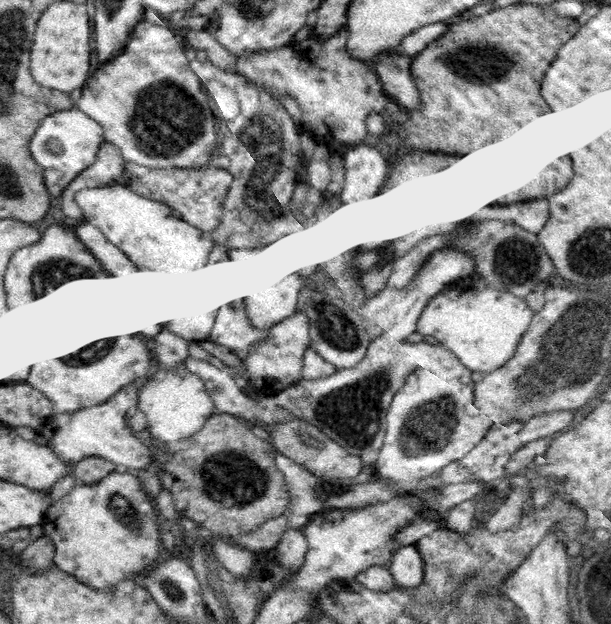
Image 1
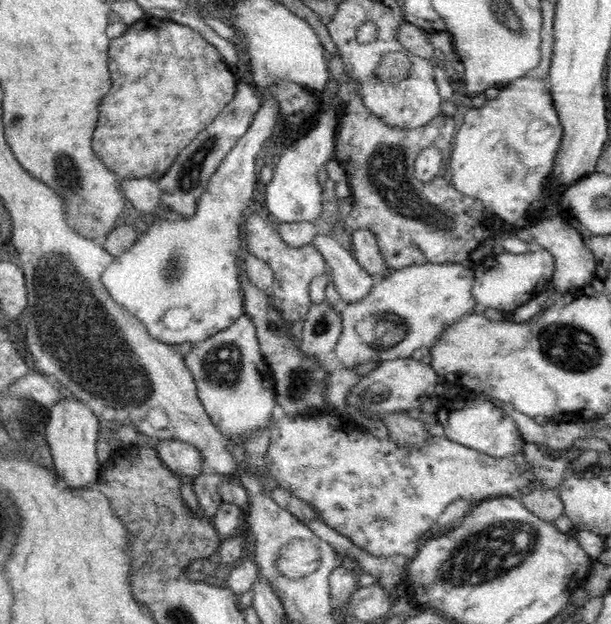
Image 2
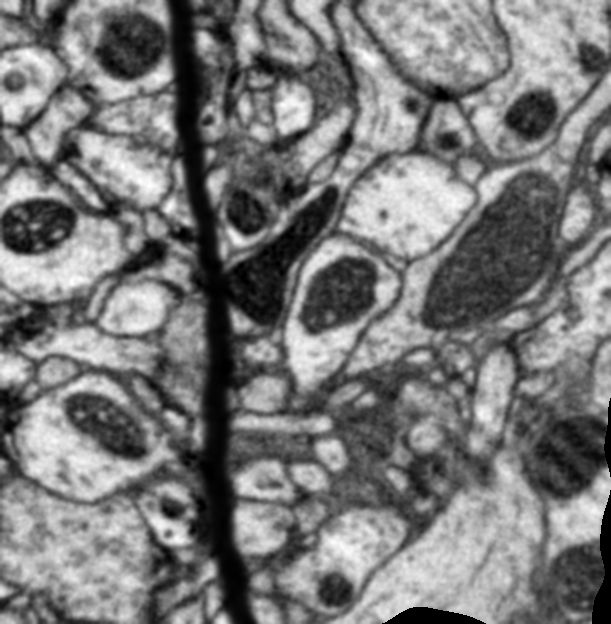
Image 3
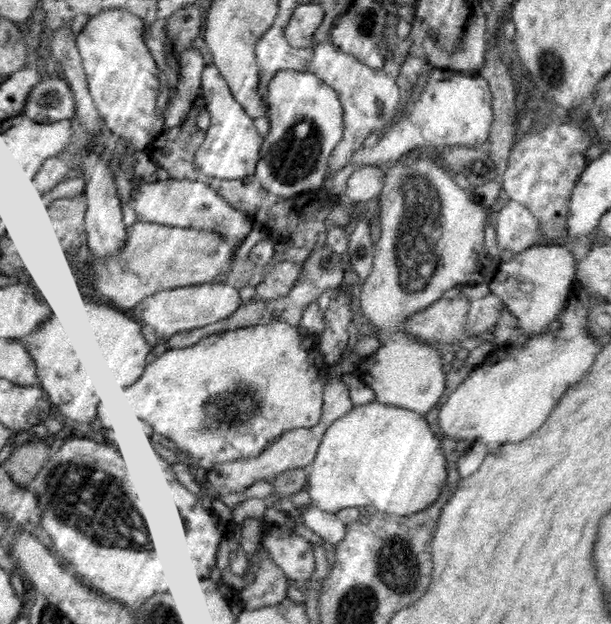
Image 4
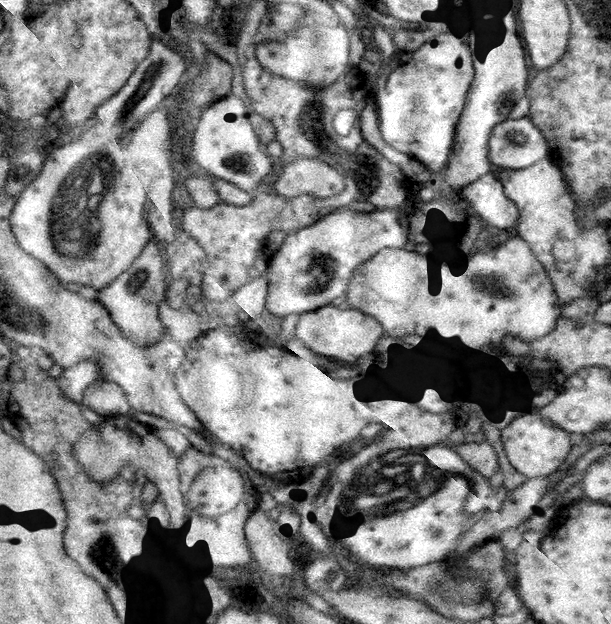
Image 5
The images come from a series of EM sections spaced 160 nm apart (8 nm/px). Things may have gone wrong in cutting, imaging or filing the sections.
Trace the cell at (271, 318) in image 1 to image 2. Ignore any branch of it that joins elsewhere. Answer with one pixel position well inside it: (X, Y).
(365, 251)

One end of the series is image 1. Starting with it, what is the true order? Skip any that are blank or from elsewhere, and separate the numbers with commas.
1, 3, 2, 5, 4

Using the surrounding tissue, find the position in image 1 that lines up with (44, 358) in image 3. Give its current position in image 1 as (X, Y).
(86, 465)

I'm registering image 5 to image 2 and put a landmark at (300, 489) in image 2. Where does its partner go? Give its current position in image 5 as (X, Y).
(215, 419)

